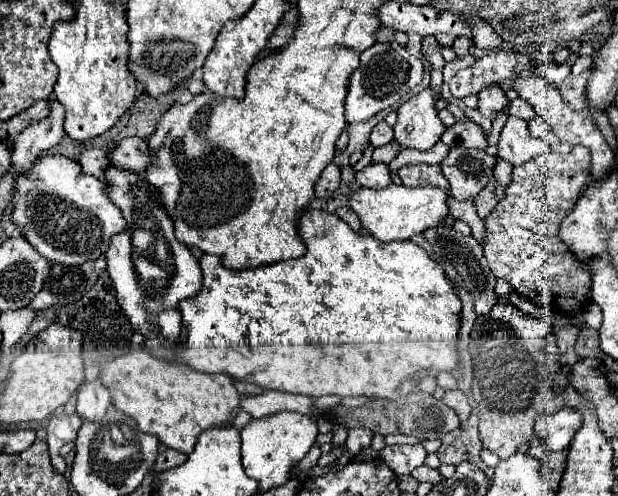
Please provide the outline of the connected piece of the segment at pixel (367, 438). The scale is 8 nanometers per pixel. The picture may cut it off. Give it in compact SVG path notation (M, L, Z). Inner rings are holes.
M350 428L348 430L348 438L346 438L348 452L352 452L356 456L360 450L364 450L364 448L370 446L372 436L374 436L372 430L366 430L366 428Z

